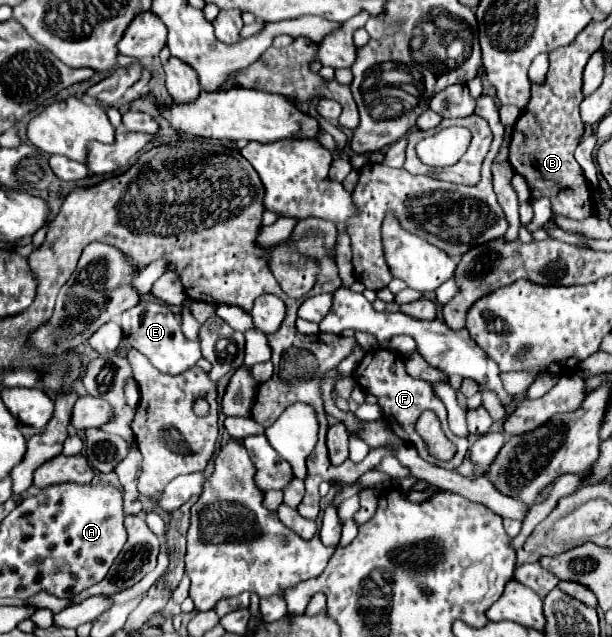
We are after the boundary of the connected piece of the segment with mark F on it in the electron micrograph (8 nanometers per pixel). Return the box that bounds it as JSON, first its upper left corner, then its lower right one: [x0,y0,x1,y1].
[354,348,468,470]

